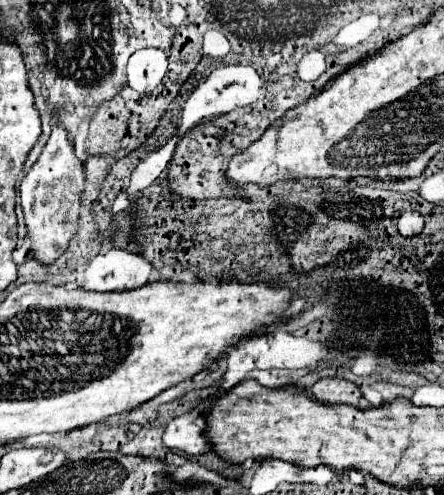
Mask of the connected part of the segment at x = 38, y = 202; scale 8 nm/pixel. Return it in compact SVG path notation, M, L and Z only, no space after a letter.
M56 115L52 121L54 129L42 155L20 183L20 205L30 235L30 251L42 265L52 265L60 255L64 255L68 243L78 233L80 197L84 193L84 165L76 159L74 147L70 145L62 125L58 125Z

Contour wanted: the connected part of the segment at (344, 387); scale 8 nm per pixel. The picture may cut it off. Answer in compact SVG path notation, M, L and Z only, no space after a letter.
M326 377L316 381L316 385L312 387L312 395L314 397L324 397L326 403L346 403L346 405L354 405L354 407L370 407L370 403L362 397L360 389L346 381L346 379L338 379L338 377Z

